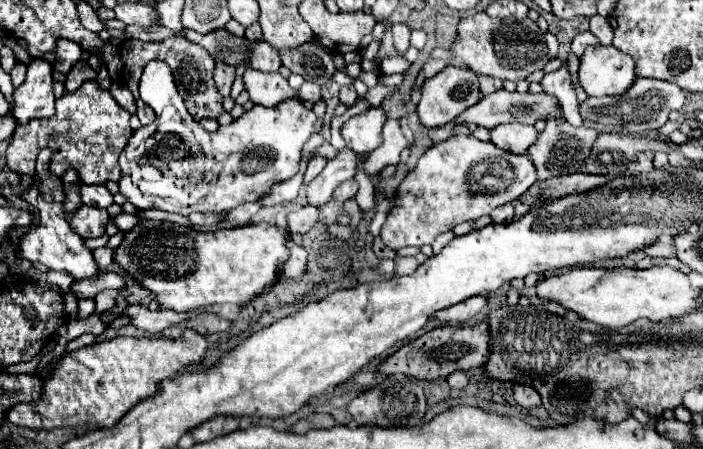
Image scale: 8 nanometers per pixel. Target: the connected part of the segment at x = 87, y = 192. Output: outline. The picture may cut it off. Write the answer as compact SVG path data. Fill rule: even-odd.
M82 185L80 195L82 195L82 203L92 207L110 207L114 203L112 193L104 185Z

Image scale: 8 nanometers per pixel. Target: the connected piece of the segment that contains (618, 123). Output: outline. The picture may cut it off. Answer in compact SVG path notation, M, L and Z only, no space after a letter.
M638 77L634 81L634 85L622 95L588 97L580 105L580 113L584 119L598 121L606 127L624 127L630 135L642 135L642 133L656 131L658 127L662 127L668 121L670 111L678 111L678 109L682 109L682 105L684 105L684 91L680 87L676 87L674 83Z

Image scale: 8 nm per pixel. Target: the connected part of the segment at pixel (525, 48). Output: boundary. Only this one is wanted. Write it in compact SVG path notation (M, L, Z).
M474 13L464 17L458 25L460 41L454 43L452 51L436 49L432 57L436 59L462 59L478 75L490 75L508 81L522 81L528 73L540 71L558 51L558 39L552 33L542 33L538 25L530 19L494 19L486 13Z

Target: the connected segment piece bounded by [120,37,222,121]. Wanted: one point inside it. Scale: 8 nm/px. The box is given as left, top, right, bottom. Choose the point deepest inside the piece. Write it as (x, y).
(192, 66)

